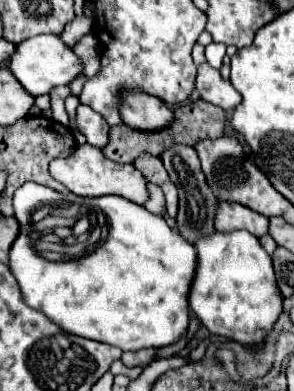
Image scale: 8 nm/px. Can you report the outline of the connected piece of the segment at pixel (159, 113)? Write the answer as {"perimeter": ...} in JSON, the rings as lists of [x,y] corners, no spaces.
{"perimeter":[[[131,93],[125,97],[121,105],[123,121],[141,131],[157,131],[165,129],[173,123],[173,109],[169,109],[161,99],[145,95],[145,93]]]}

